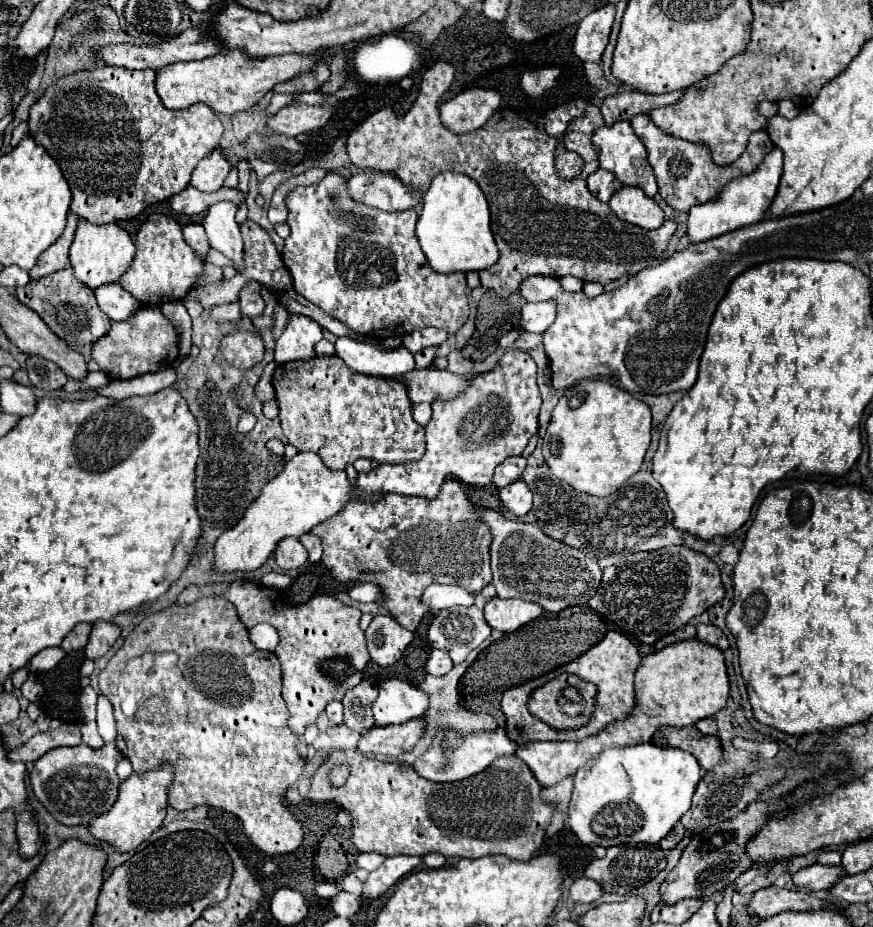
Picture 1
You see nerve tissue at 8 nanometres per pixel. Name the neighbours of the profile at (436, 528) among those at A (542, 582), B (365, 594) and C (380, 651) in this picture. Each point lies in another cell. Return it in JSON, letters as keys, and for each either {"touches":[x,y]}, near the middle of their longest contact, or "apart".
{"A":{"touches":[490,543]},"B":{"touches":[371,583]},"C":{"touches":[401,624]}}

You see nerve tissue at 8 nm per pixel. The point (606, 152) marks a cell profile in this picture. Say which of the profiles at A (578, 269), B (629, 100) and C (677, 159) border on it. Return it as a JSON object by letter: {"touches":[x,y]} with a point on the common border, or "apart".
{"A":{"touches":[593,145]},"B":{"touches":[617,122]},"C":{"touches":[646,154]}}

